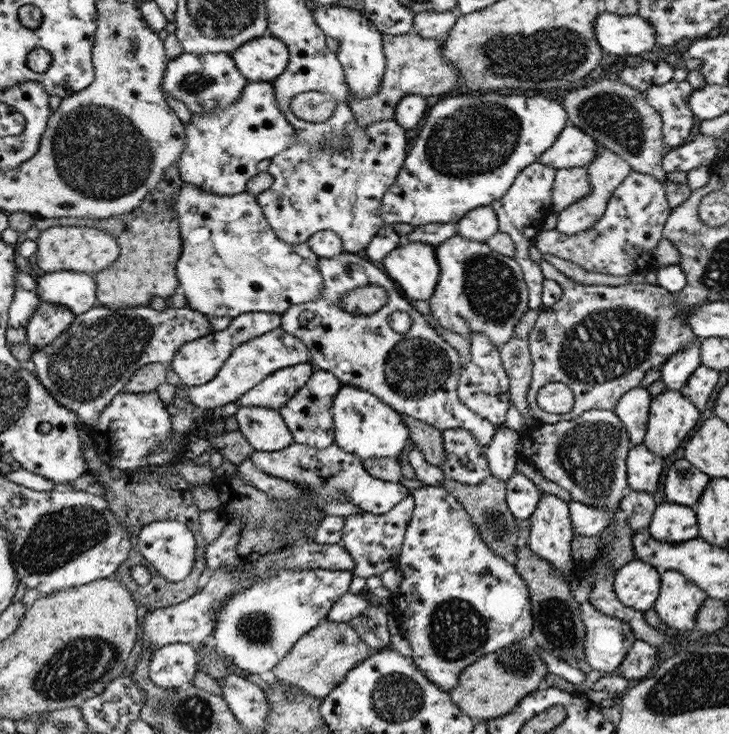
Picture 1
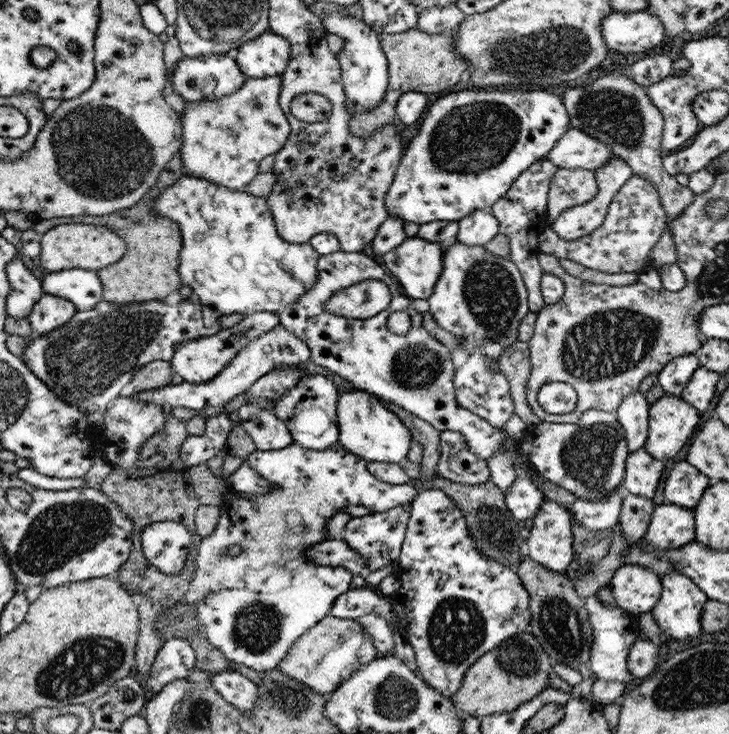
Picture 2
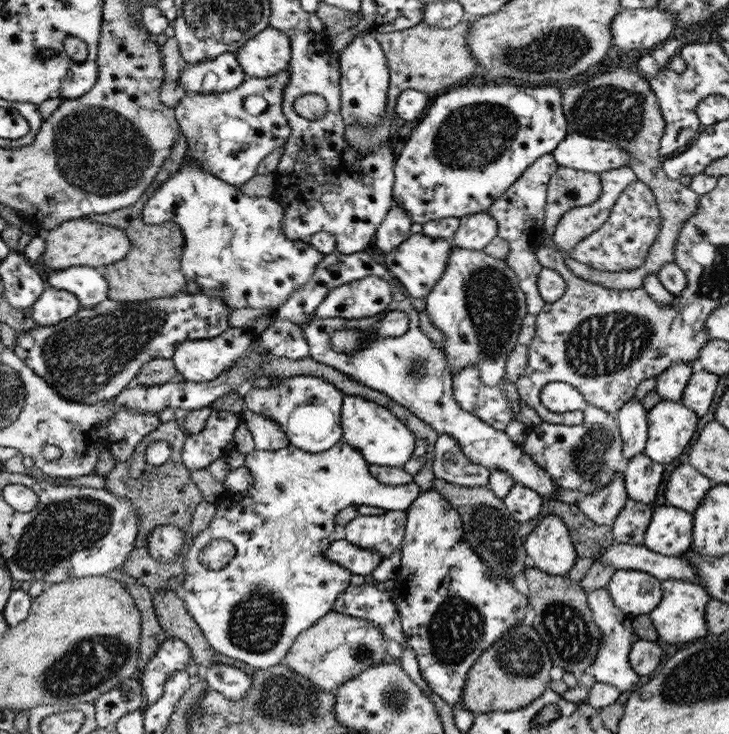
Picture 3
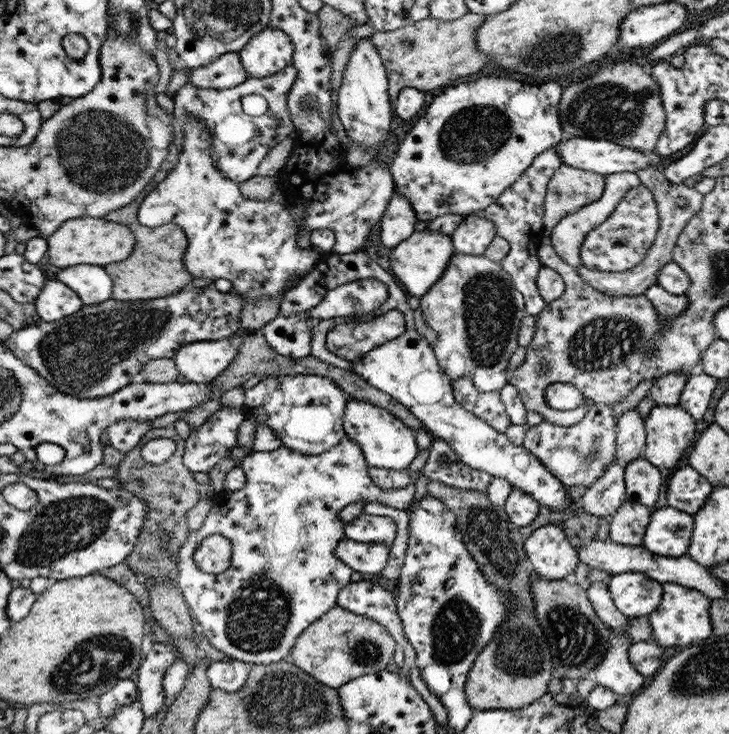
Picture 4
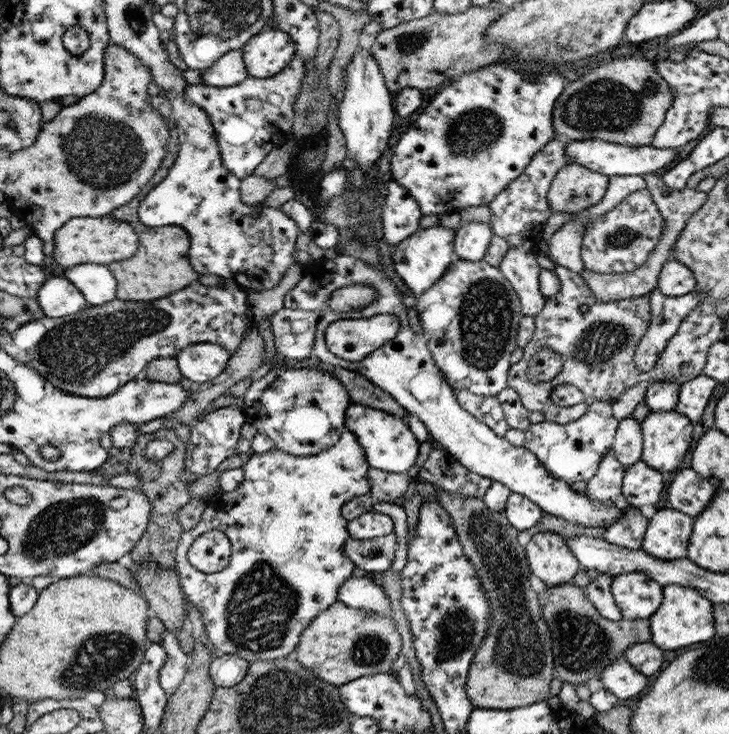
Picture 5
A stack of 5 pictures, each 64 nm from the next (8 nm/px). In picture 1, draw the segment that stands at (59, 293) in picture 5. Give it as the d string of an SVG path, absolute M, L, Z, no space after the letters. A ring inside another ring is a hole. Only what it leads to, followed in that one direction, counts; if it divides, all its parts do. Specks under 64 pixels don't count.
M40 302L26 326L26 341L34 349L55 342L75 322L76 315L67 307Z

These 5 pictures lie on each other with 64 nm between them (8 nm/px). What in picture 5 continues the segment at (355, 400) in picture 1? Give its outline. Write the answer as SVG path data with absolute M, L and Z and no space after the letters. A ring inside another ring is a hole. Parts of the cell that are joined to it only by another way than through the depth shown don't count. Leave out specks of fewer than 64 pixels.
M352 402L347 408L346 425L347 429L356 435L356 440L362 445L372 468L404 474L415 466L420 442L403 419L383 410Z

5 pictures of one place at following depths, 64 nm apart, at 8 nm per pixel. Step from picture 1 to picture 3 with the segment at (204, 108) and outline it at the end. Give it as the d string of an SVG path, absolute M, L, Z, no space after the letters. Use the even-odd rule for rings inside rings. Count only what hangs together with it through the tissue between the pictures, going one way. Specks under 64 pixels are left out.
M224 53L196 64L186 63L180 71L179 86L189 92L228 92L238 88L246 78L235 53Z

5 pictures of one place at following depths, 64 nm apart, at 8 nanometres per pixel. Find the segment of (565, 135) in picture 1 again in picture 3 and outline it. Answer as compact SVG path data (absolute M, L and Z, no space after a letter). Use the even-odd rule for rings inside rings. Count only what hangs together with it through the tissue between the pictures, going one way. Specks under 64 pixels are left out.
M577 132L567 133L551 153L560 167L598 174L631 163L629 152L611 142L582 136Z

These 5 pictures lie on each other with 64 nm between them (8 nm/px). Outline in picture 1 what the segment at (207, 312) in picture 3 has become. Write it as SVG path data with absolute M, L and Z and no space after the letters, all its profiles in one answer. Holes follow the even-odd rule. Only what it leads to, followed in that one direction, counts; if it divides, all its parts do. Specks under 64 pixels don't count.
M98 304L93 309L78 314L71 330L55 338L55 342L36 346L32 350L30 368L56 400L75 412L78 420L86 427L92 427L100 419L101 412L142 367L151 363L171 364L183 344L212 332L211 318L212 316L200 314L187 305L178 309L168 305L164 310L158 311L150 305L122 309Z

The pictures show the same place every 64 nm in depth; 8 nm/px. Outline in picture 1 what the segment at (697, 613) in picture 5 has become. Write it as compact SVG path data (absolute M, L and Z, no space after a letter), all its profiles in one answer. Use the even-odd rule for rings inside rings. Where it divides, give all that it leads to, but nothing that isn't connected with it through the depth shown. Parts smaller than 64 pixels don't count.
M667 570L660 575L661 587L653 609L666 626L684 634L695 628L696 613L708 593L681 572Z

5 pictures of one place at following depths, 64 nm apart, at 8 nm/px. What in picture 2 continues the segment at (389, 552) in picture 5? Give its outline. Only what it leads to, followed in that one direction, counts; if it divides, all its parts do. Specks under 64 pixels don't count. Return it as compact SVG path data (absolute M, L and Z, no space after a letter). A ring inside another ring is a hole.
M330 538L317 542L305 550L309 562L324 566L342 567L348 569L353 575L366 575L365 560L354 552L342 538Z

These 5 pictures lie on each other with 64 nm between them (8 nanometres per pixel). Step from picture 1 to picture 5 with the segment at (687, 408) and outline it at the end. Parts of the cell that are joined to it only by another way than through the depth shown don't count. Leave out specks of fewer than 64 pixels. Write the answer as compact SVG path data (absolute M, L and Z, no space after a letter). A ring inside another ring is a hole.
M677 410L652 411L641 422L641 460L660 472L678 468L692 446L693 422Z

